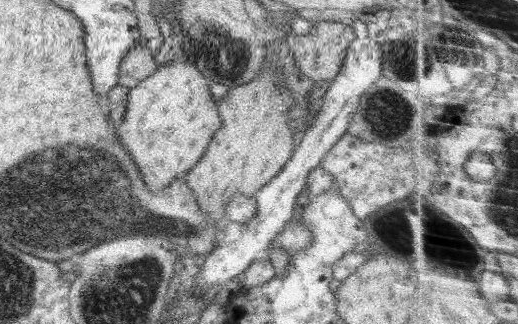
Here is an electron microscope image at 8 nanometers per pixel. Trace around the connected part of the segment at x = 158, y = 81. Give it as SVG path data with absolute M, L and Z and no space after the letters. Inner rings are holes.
M184 56L159 67L151 76L145 78L130 89L127 97L126 113L123 122L116 130L119 144L126 148L132 156L142 180L151 193L159 193L167 188L176 178L194 167L205 154L209 141L215 131L221 128L222 120L219 116L215 100L209 90L209 80L188 56Z

